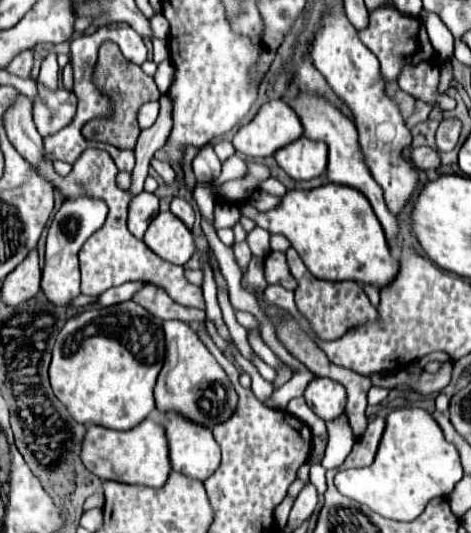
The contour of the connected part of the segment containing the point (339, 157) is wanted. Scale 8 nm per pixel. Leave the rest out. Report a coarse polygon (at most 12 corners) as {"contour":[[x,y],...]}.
{"contour":[[315,94],[289,100],[305,136],[329,146],[327,180],[371,202],[391,250],[397,222],[357,128]]}

